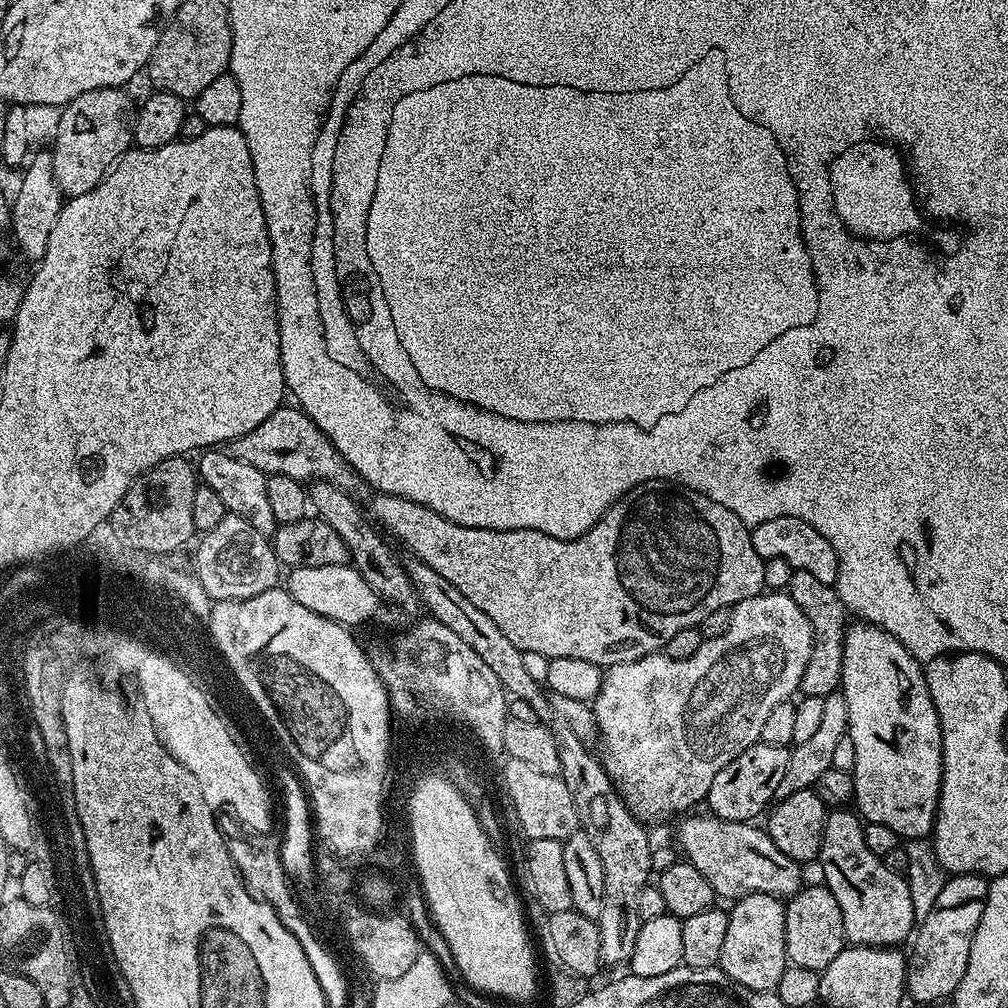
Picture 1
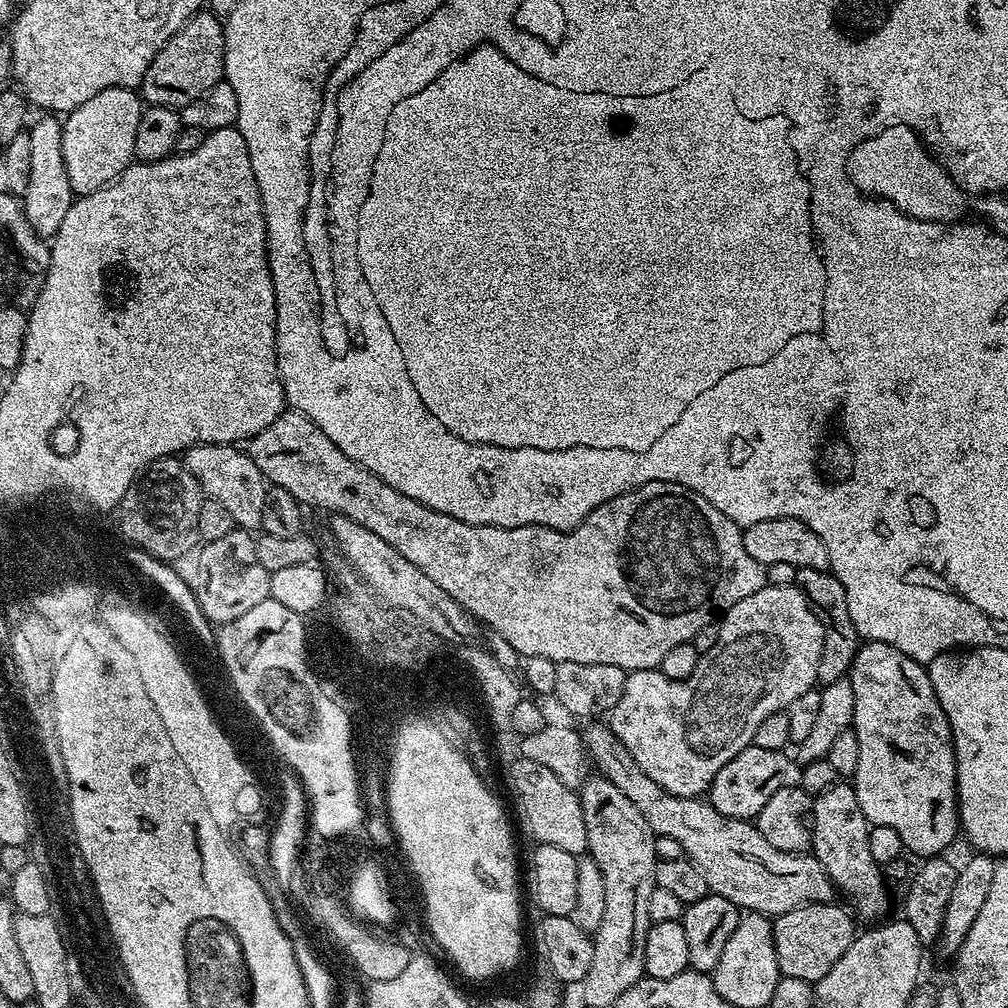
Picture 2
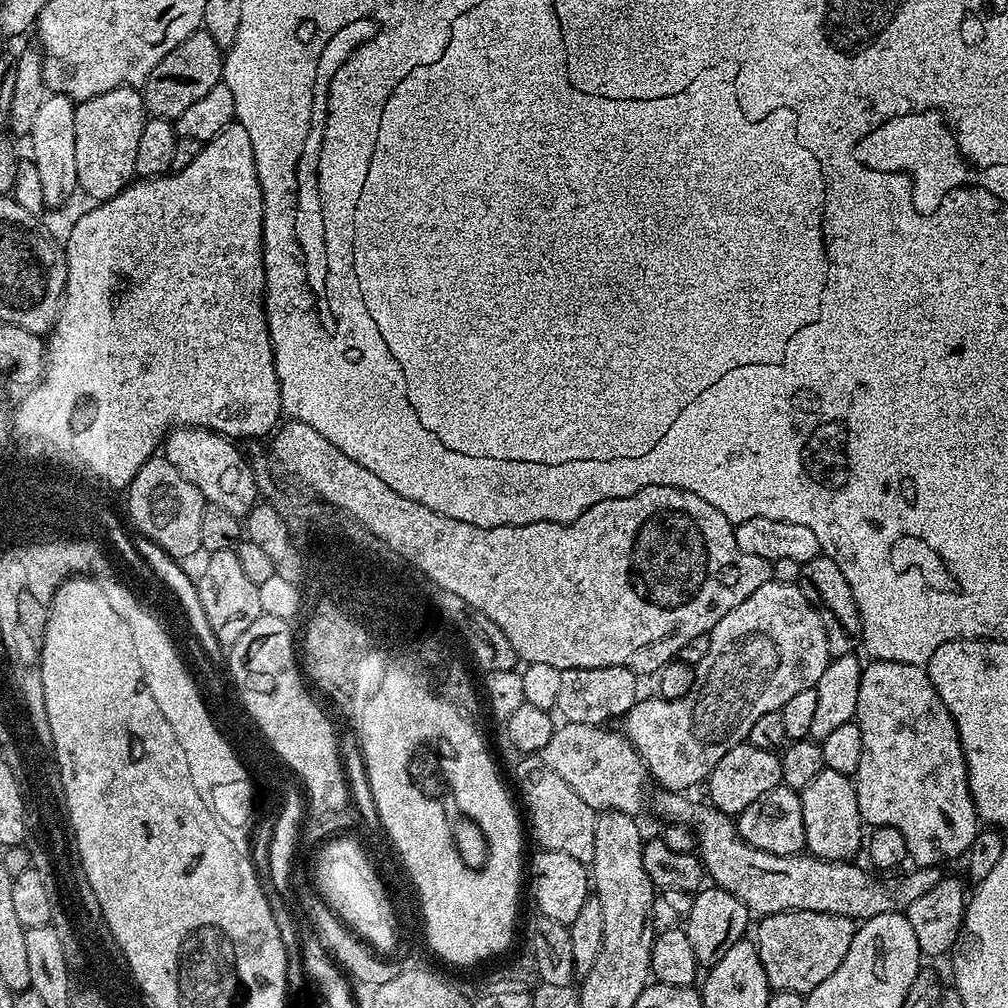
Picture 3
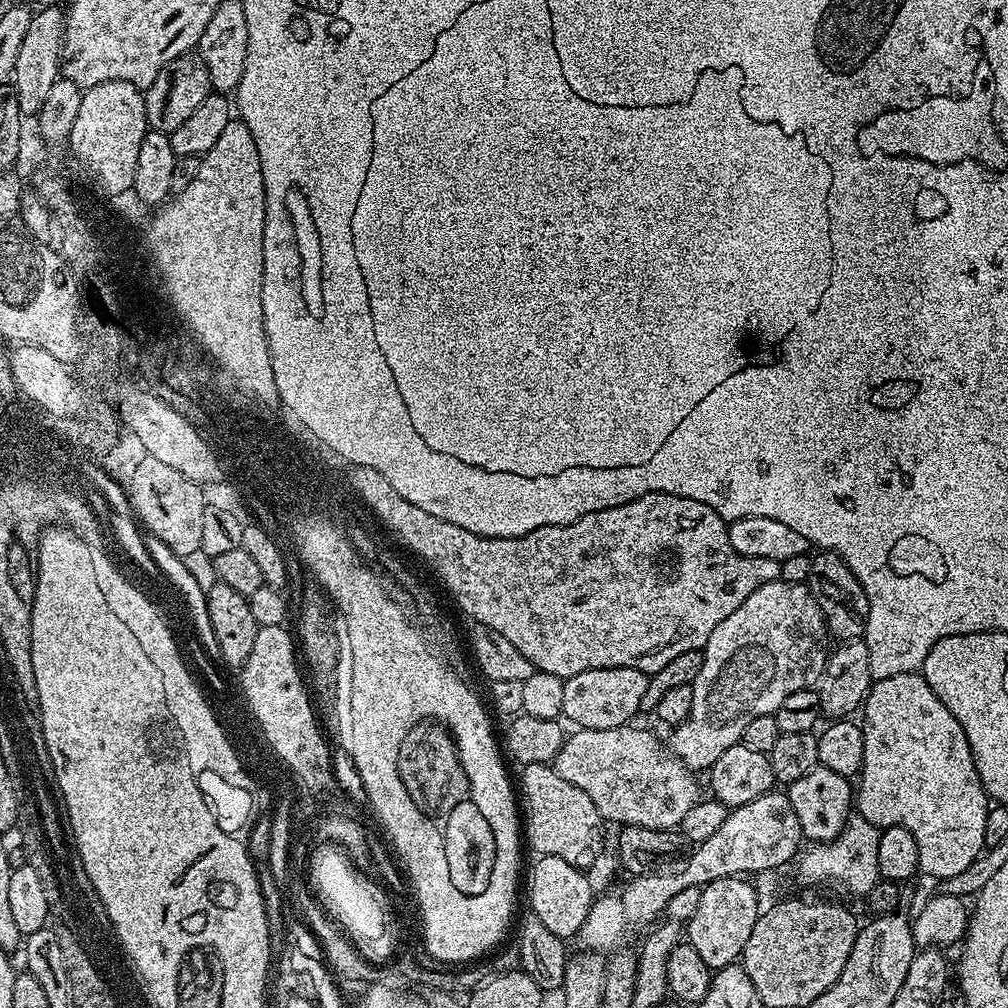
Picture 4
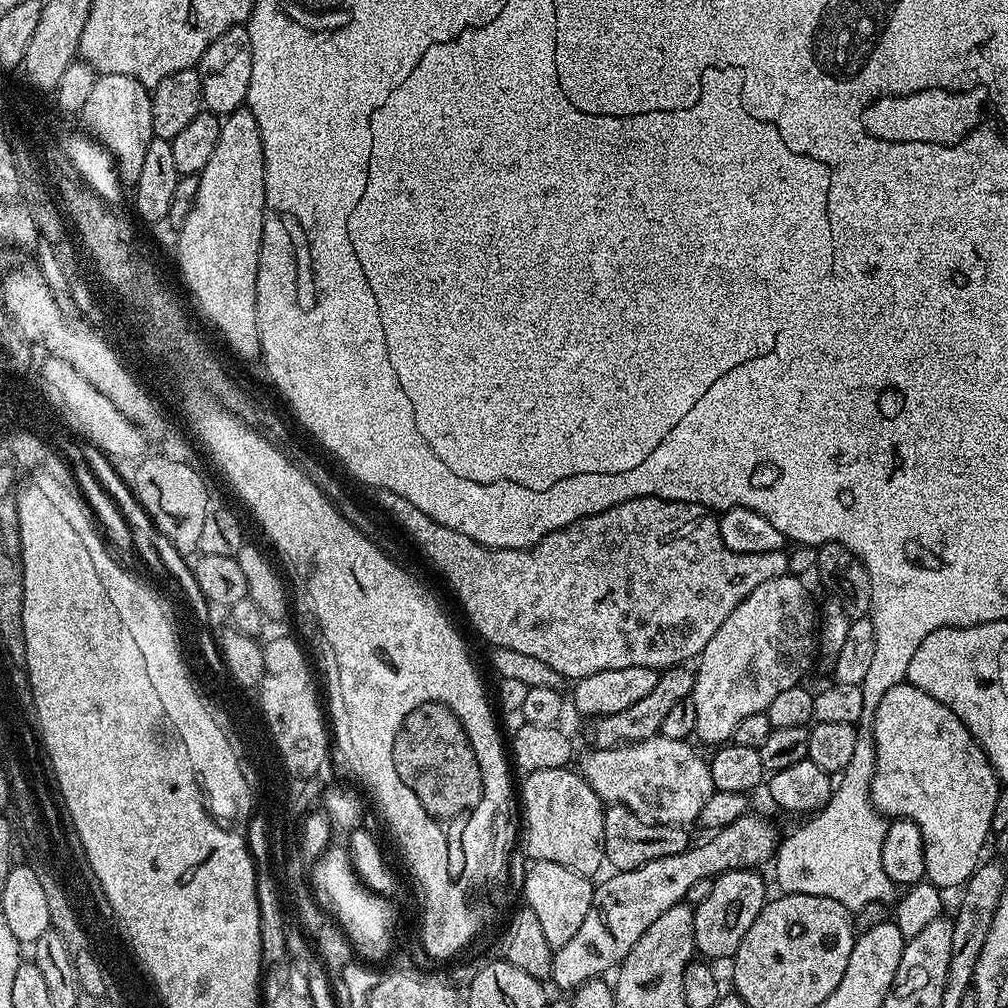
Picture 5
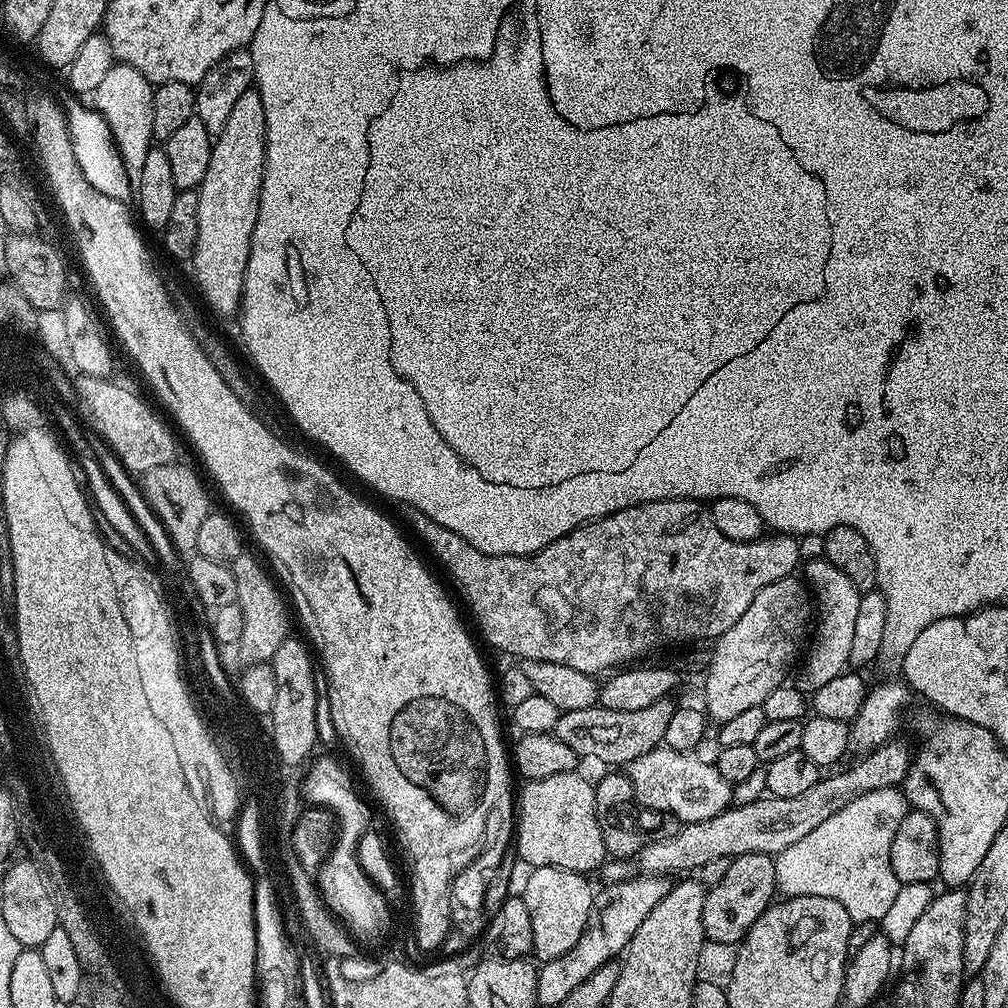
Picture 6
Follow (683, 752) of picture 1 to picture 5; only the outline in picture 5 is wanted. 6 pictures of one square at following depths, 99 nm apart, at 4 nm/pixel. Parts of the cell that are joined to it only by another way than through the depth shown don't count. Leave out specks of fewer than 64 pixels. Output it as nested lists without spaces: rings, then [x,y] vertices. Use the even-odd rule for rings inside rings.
[[[791,574],[762,582],[706,642],[698,657],[700,669],[695,669],[696,685],[690,697],[698,710],[695,739],[711,746],[731,741],[742,718],[767,712],[776,695],[797,687],[811,670],[812,659],[818,656],[818,608],[812,605],[804,583]]]

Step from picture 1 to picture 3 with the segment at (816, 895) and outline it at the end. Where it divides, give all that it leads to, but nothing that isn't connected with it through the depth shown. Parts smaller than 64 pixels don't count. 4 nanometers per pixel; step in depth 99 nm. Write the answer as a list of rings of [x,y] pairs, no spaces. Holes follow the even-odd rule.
[[[814,910],[772,913],[756,928],[754,943],[766,970],[769,989],[807,994],[821,985],[841,965],[857,925],[848,917]]]

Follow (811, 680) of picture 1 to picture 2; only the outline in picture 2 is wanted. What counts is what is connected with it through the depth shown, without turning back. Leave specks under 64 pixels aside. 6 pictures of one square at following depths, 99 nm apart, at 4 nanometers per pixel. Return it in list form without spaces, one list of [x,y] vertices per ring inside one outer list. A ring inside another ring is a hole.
[[[797,568],[794,587],[806,598],[818,622],[822,622],[824,641],[822,658],[818,662],[819,683],[825,685],[847,677],[852,671],[852,663],[862,641],[854,630],[854,622],[850,619],[850,606],[846,606],[846,590],[842,590],[842,582],[838,582],[838,578],[833,576],[831,571]]]

